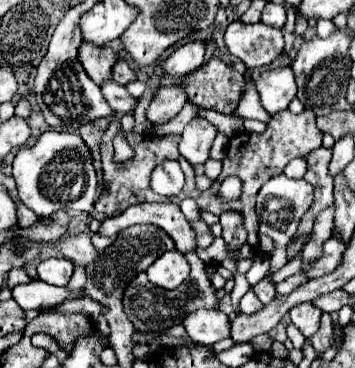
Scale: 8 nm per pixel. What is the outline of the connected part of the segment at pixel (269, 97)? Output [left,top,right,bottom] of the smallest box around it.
[254,67,296,113]

